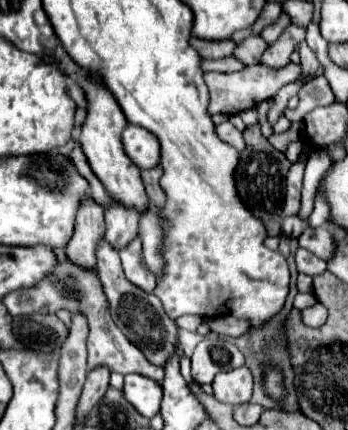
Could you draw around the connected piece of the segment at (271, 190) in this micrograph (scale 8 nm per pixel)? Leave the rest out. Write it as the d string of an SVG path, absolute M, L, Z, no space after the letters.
M258 124L248 126L244 130L244 140L246 140L246 148L240 152L240 160L238 160L238 166L234 172L238 196L250 208L250 212L254 212L254 216L258 216L264 222L268 236L278 236L280 234L280 222L282 222L284 192L286 192L286 174L288 174L288 168L292 164L288 162L288 158L280 150L276 150L262 136Z

